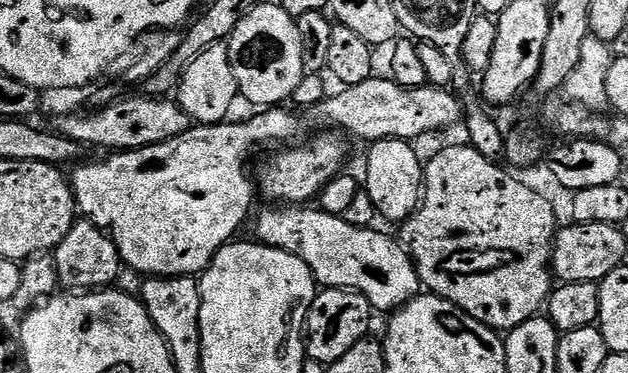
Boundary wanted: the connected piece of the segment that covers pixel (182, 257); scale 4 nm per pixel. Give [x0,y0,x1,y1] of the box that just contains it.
[73,109,302,277]

